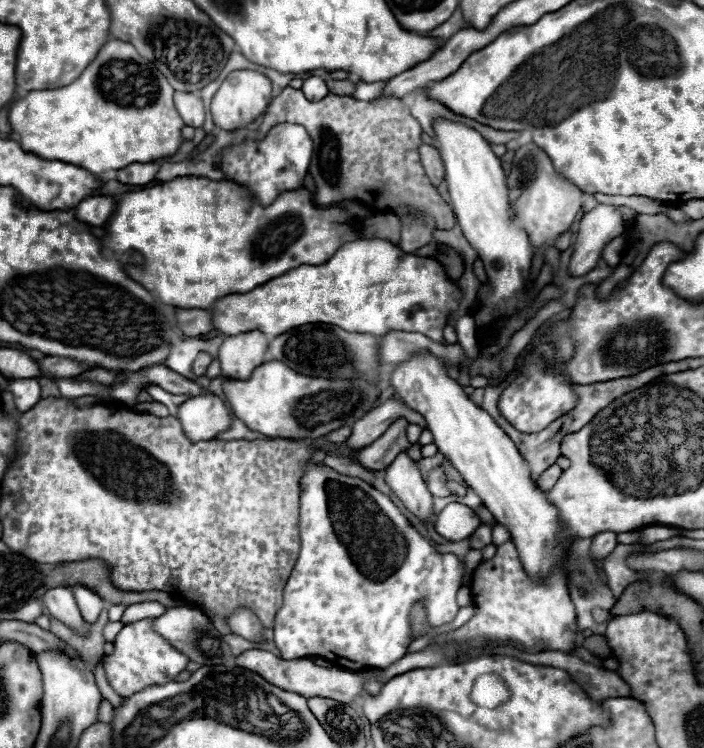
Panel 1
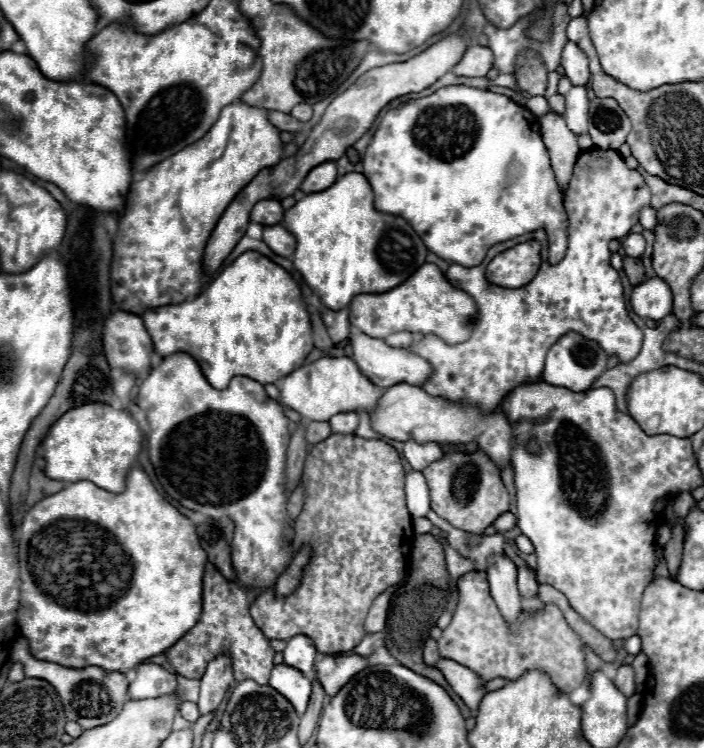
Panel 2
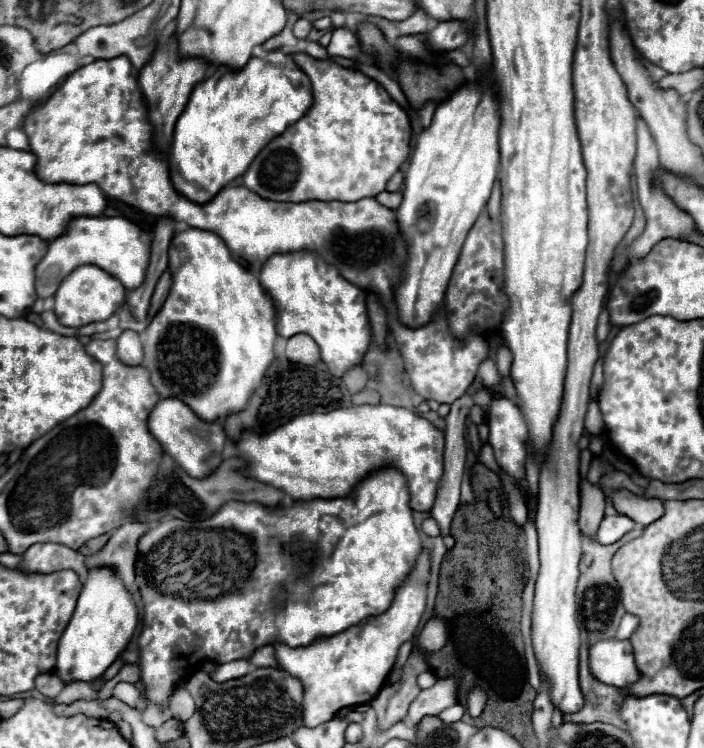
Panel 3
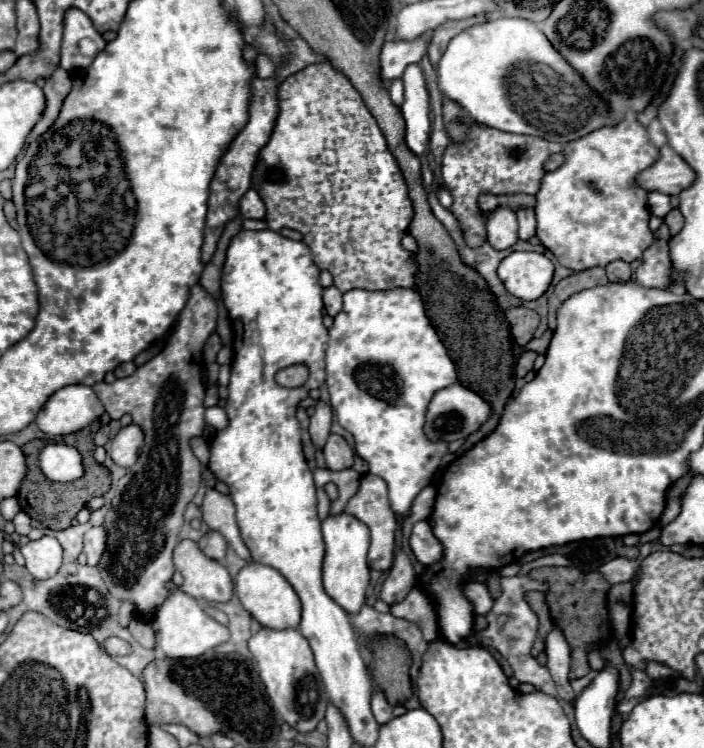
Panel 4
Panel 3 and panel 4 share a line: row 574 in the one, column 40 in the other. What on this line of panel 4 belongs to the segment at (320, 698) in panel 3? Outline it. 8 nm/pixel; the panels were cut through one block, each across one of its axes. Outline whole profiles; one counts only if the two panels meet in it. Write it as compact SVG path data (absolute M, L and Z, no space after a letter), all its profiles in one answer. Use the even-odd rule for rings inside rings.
M72 384L56 390L46 400L36 416L36 424L46 434L64 436L92 424L102 416L102 412L102 402L94 394L92 386Z

